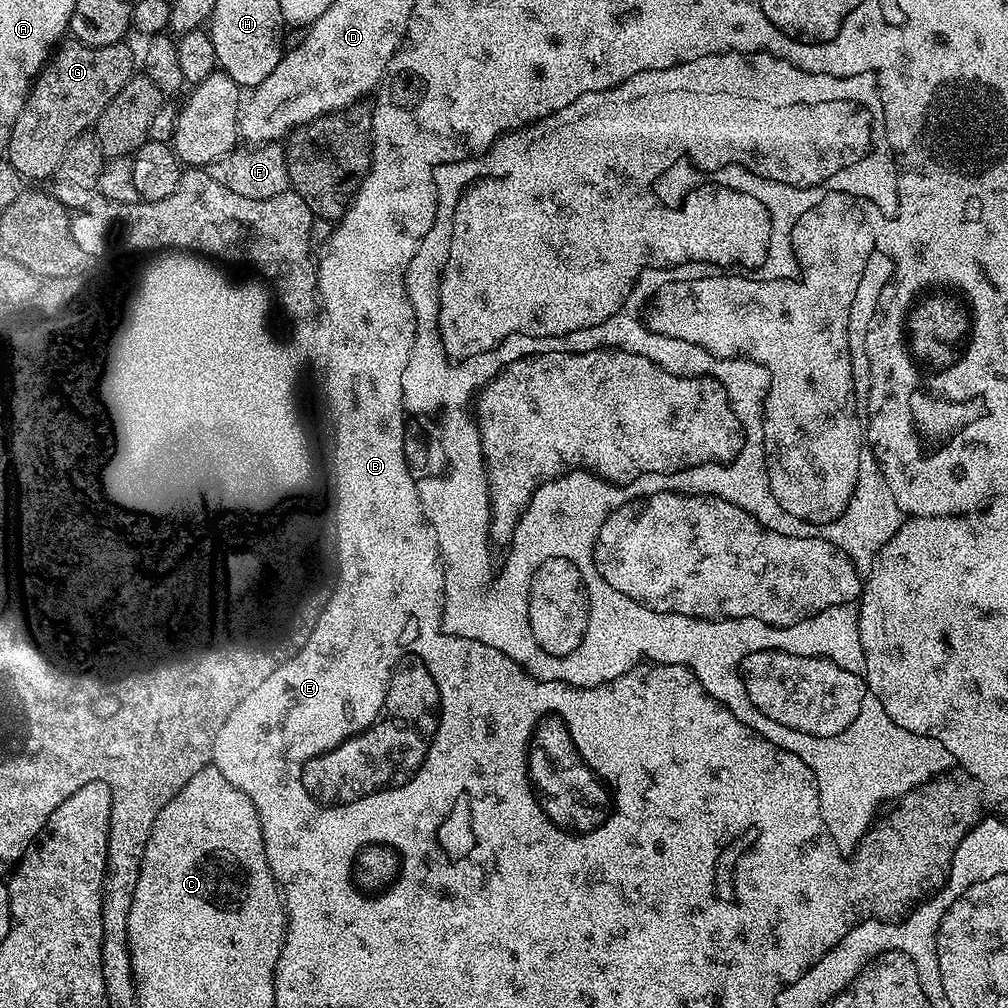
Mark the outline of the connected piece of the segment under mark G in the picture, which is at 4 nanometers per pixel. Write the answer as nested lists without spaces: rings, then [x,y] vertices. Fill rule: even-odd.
[[[64,42],[51,53],[48,63],[33,80],[32,91],[29,92],[28,100],[22,106],[8,139],[6,160],[21,178],[28,182],[51,181],[68,147],[78,137],[95,129],[102,110],[106,110],[106,106],[114,102],[118,90],[122,90],[122,86],[126,86],[126,82],[134,74],[132,52],[126,45],[127,43],[121,42],[95,48],[79,42]]]

